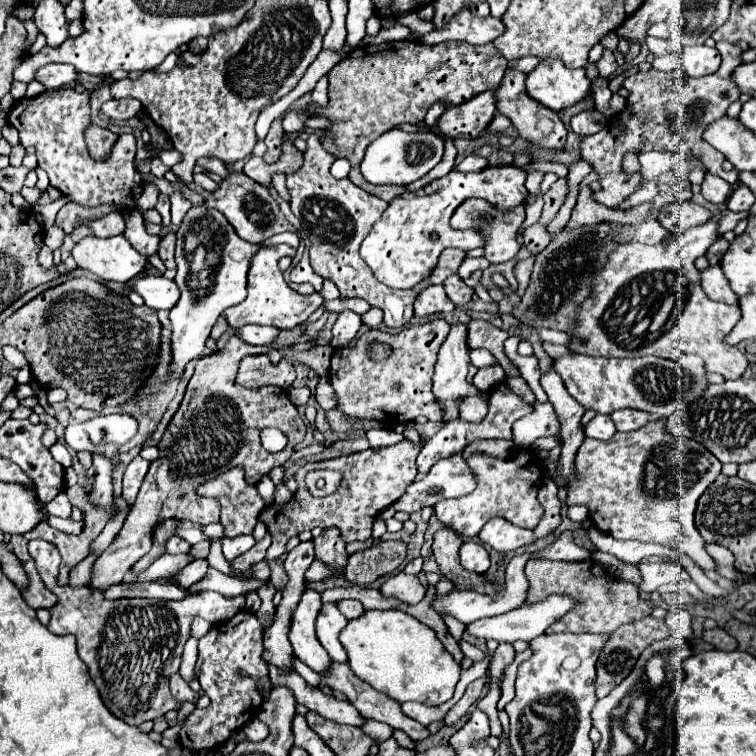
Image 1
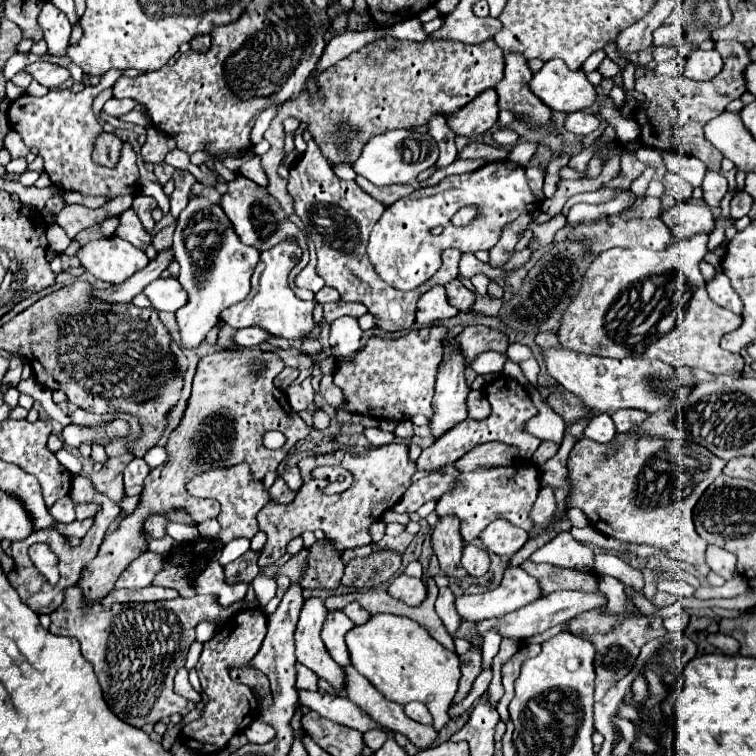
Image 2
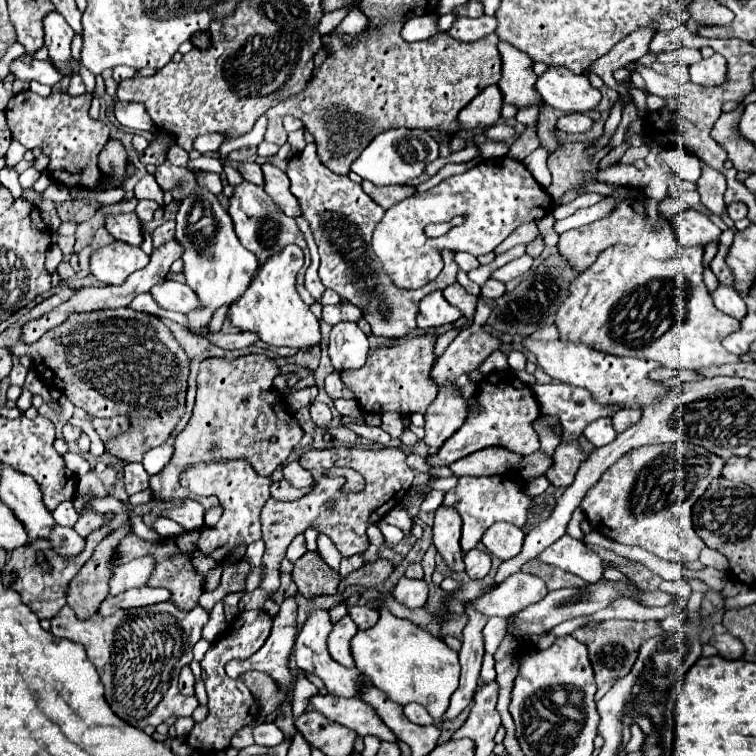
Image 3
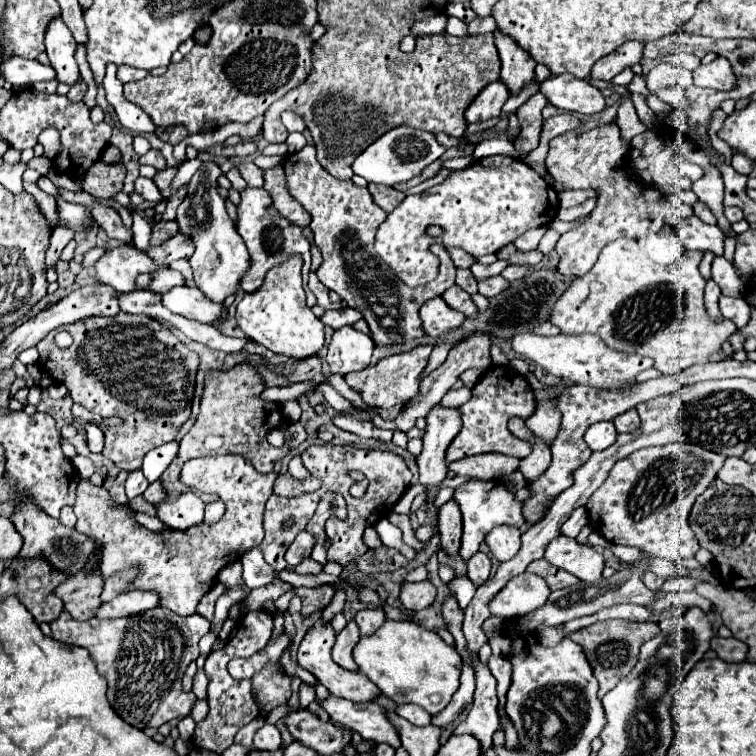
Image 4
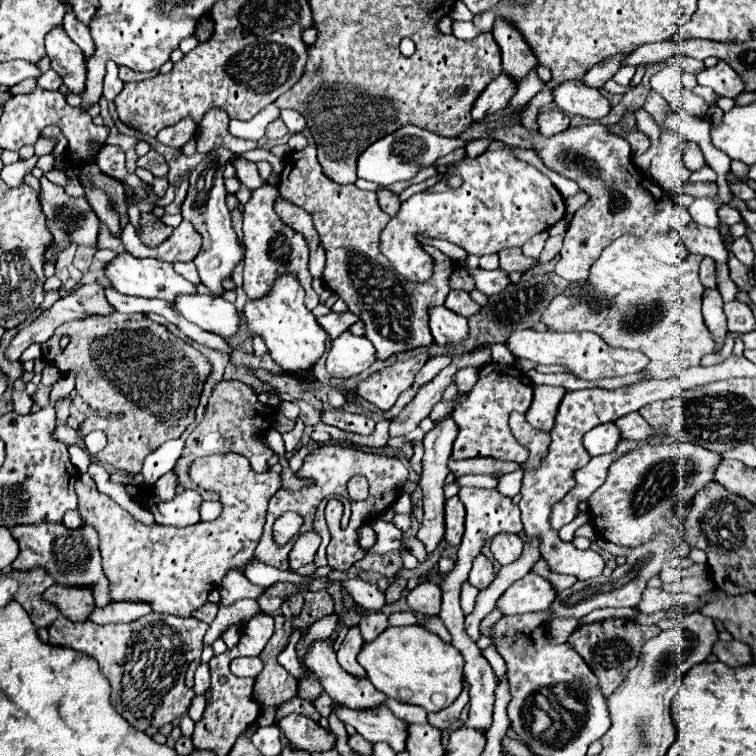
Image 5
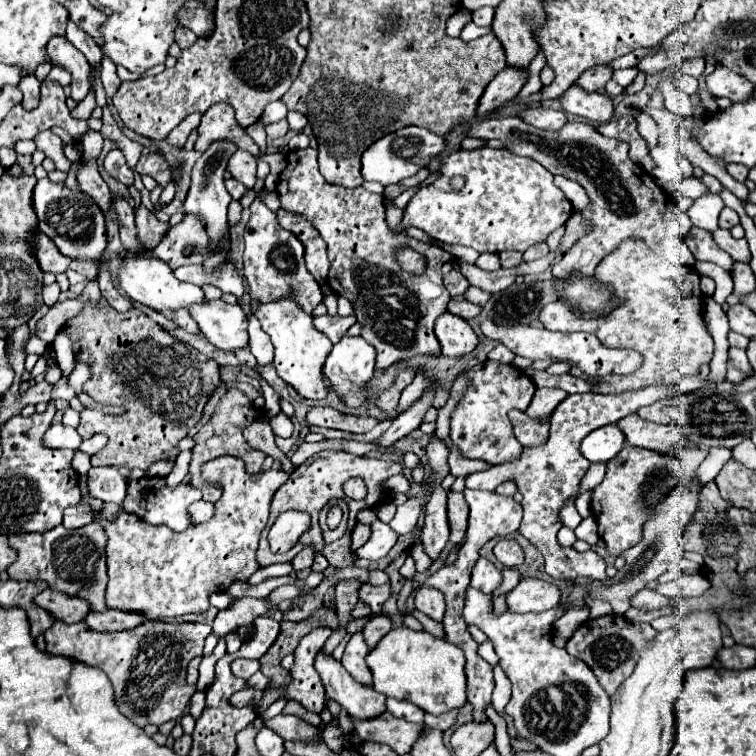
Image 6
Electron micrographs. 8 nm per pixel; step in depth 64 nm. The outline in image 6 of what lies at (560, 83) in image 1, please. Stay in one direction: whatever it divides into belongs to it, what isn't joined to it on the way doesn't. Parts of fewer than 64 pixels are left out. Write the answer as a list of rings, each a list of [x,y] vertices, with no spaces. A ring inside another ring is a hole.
[[[572,84],[562,96],[560,96],[562,110],[568,114],[582,116],[590,122],[604,122],[612,116],[614,106],[610,96],[600,92],[586,92],[584,88]]]

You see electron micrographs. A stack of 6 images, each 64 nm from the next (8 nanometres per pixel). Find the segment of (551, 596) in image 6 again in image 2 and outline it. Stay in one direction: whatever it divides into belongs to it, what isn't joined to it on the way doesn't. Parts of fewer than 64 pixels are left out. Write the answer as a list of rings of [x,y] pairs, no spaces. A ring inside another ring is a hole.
[[[510,566],[496,590],[484,594],[462,594],[454,600],[454,606],[462,620],[476,622],[484,618],[504,616],[530,604],[536,598],[540,598],[538,582],[526,574],[522,566]]]

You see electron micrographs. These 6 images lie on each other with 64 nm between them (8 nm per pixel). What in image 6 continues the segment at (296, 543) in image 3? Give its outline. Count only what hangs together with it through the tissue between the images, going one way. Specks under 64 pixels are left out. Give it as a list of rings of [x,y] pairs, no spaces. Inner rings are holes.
[[[312,544],[304,546],[304,548],[294,556],[294,560],[292,560],[294,570],[302,570],[302,568],[306,568],[306,566],[312,566],[312,562],[314,562],[314,554],[316,554],[316,550],[314,550]]]

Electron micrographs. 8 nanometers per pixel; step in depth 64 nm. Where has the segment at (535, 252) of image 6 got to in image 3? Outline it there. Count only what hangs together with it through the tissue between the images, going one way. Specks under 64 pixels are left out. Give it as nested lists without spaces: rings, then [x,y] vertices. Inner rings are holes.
[[[524,222],[522,226],[518,226],[518,228],[494,250],[494,254],[504,254],[504,252],[508,252],[512,246],[516,246],[516,244],[528,244],[528,242],[534,240],[536,236],[538,236],[536,224],[534,224],[534,222]]]

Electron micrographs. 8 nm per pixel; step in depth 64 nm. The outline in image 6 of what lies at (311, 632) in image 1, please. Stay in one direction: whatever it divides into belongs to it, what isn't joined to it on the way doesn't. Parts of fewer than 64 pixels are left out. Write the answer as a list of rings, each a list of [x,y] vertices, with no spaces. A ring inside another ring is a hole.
[[[320,650],[314,658],[314,668],[326,688],[326,698],[336,700],[350,716],[368,718],[378,716],[386,710],[386,696],[376,692],[372,686],[356,682],[344,666],[330,654]]]

